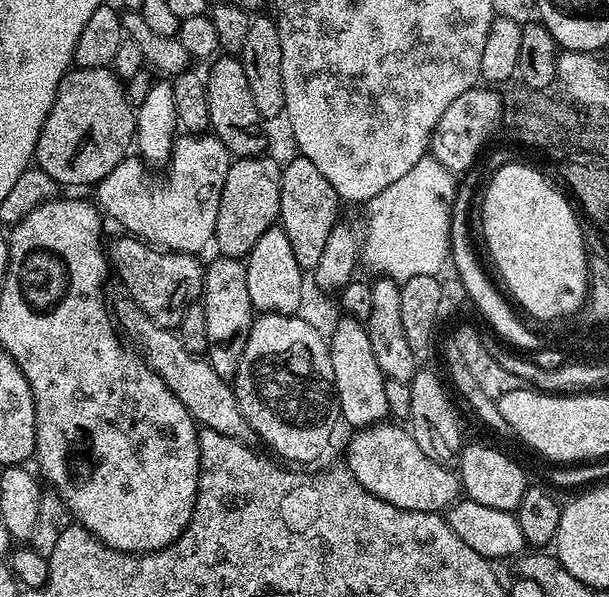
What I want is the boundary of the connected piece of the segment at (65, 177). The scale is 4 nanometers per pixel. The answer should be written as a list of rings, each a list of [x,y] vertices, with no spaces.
[[[73,67],[62,78],[56,91],[54,102],[50,106],[50,114],[38,134],[36,143],[35,167],[40,168],[57,185],[89,184],[95,186],[100,183],[114,166],[118,166],[129,155],[128,147],[133,147],[136,139],[136,108],[128,99],[125,85],[119,76],[106,68],[77,68]]]

